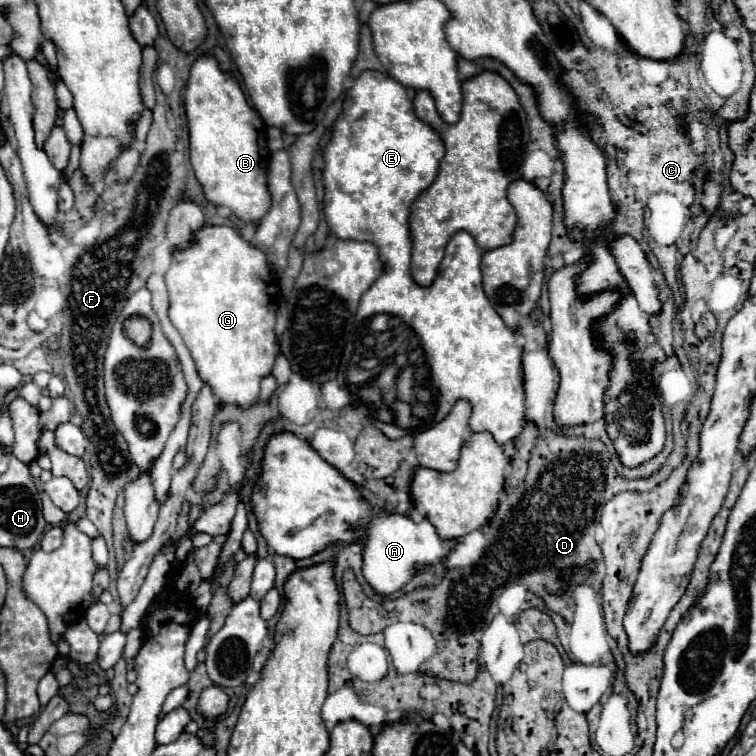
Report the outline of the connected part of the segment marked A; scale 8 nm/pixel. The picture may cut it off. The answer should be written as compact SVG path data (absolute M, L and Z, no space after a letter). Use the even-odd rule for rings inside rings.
M293 433L271 437L263 459L263 473L253 491L253 509L269 549L283 557L307 559L333 543L361 543L363 577L381 597L403 589L419 569L445 563L457 543L455 539L441 539L427 519L415 523L407 515L375 505L353 481L327 465L305 439ZM357 529L361 533L359 539L355 537Z

